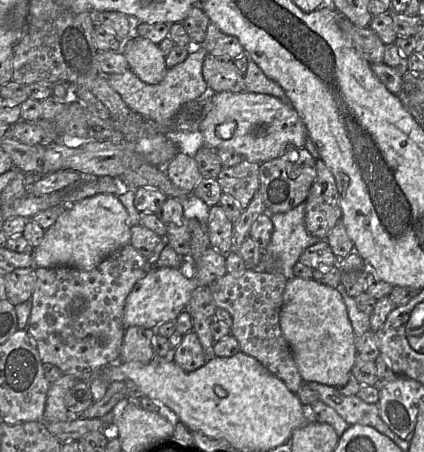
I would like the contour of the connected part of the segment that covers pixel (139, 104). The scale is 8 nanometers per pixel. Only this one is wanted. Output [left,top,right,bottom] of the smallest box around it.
[106,45,209,126]

